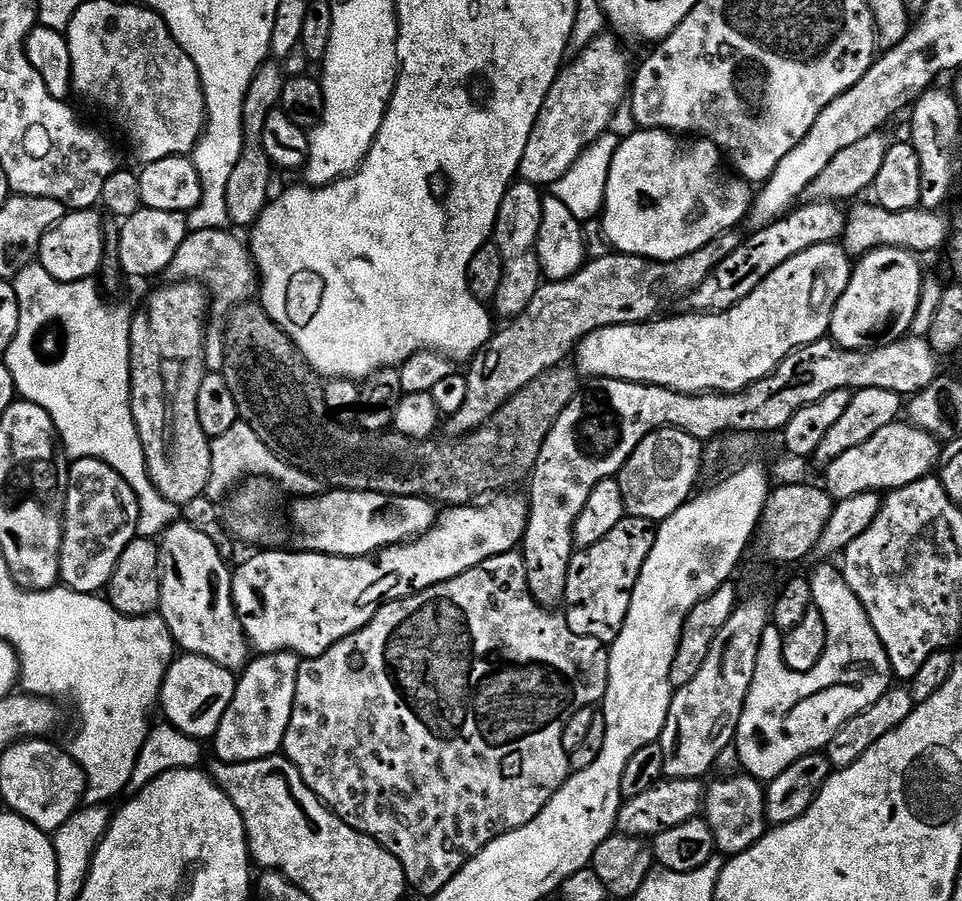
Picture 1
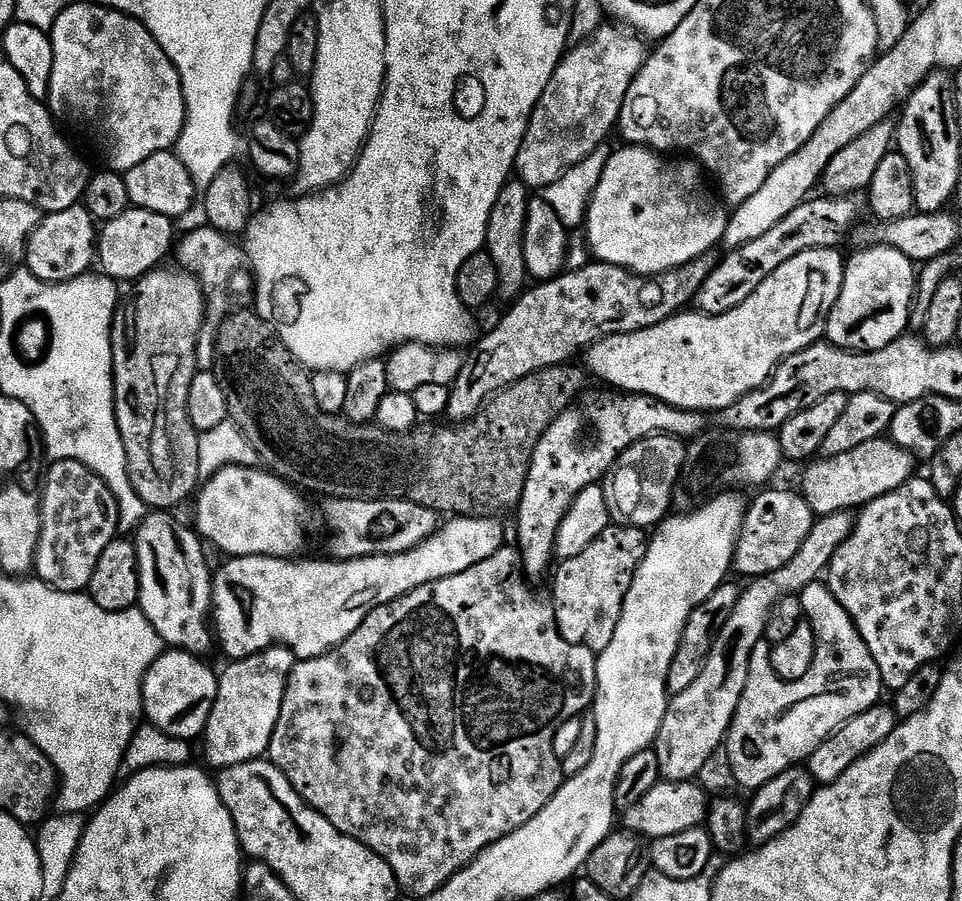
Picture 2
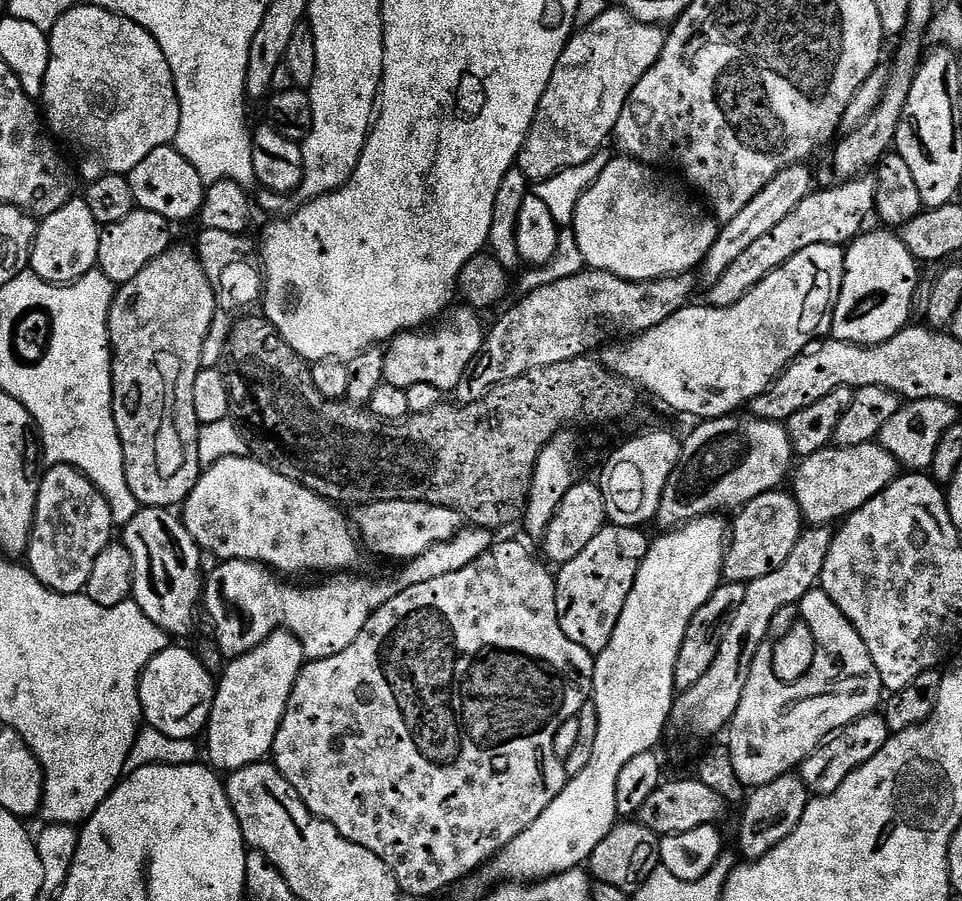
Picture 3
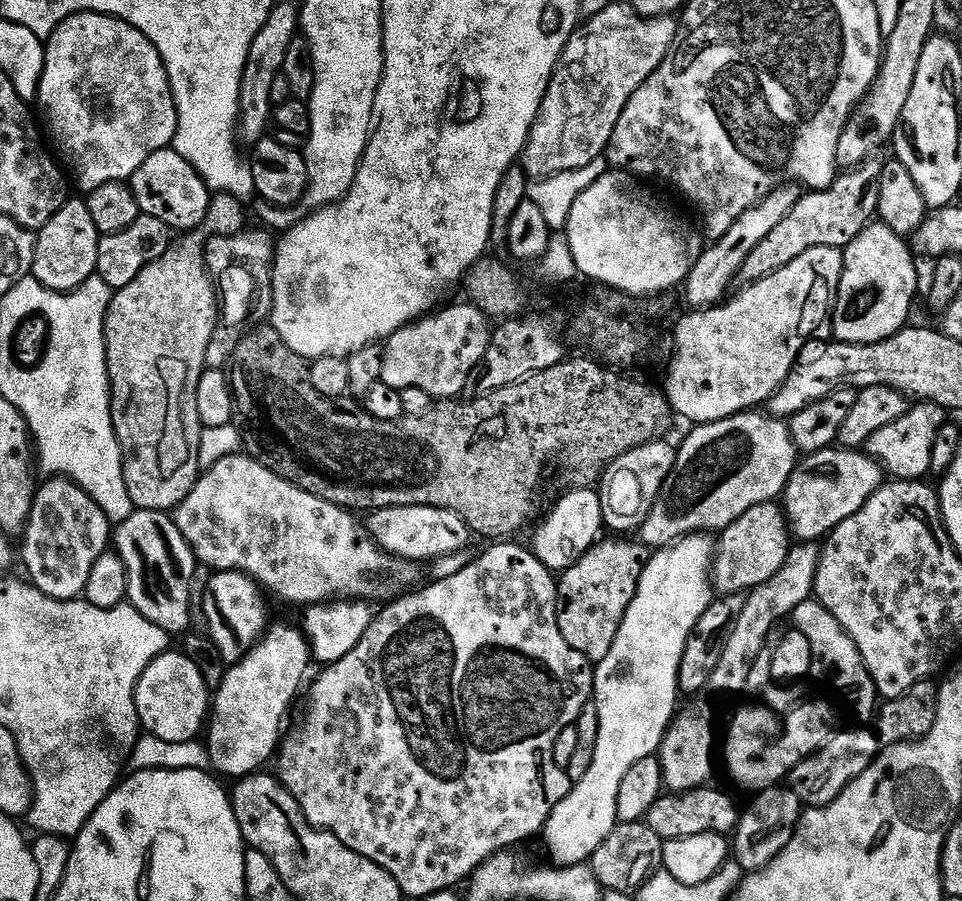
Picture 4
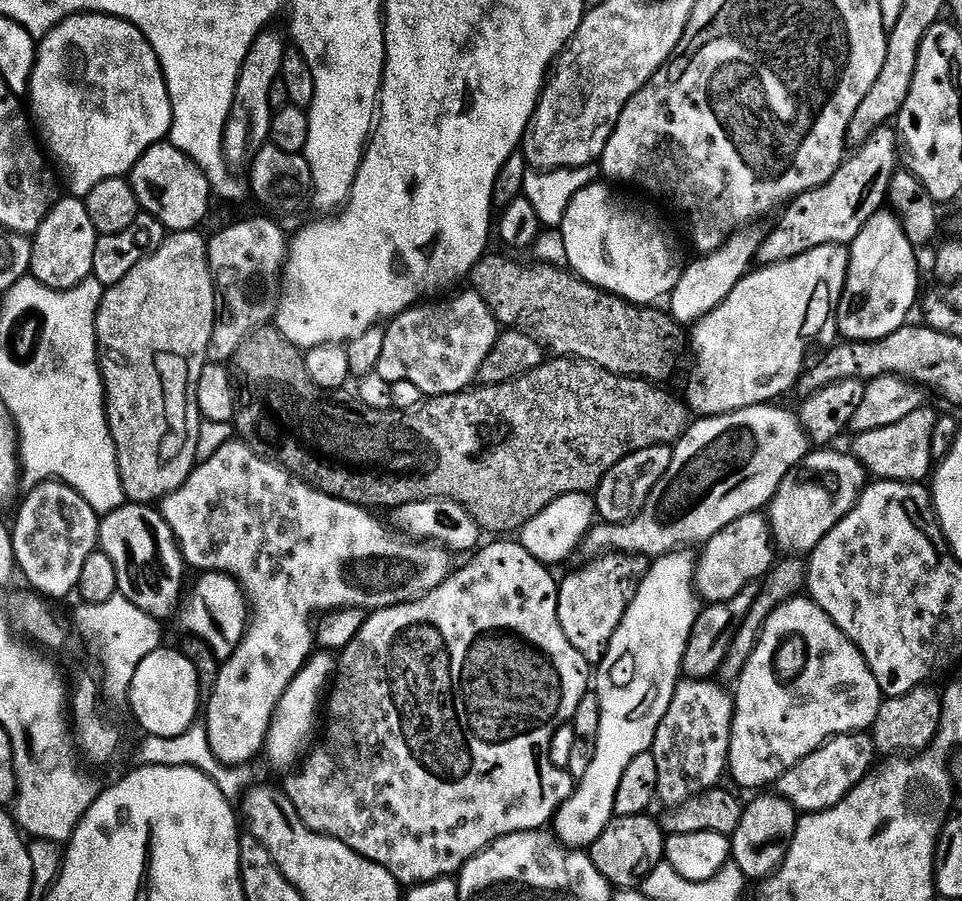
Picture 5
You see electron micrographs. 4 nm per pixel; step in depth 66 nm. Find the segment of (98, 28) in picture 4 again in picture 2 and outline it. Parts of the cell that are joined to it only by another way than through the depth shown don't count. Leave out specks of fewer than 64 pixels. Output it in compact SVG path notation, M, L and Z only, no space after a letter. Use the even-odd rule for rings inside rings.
M78 2L67 8L54 22L54 26L50 29L50 39L54 62L52 63L46 103L57 121L63 122L65 120L68 124L77 124L80 128L88 128L89 134L96 139L96 144L100 147L105 162L108 163L105 165L111 171L126 174L131 168L138 166L138 162L146 162L146 158L150 158L156 152L169 151L179 141L186 118L186 106L184 105L180 75L174 66L174 62L166 54L166 50L157 42L154 34L144 23L136 20L133 16L128 16L125 12L117 12L115 8L104 8L99 2L93 2L93 4Z

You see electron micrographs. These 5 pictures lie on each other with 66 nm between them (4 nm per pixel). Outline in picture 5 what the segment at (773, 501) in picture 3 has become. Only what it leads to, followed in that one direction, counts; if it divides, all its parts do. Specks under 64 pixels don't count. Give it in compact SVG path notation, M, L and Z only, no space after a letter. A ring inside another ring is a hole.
M751 512L738 518L738 522L730 522L730 526L707 540L699 552L696 560L696 595L705 605L726 602L734 598L738 590L763 581L778 559L767 515L760 512Z

